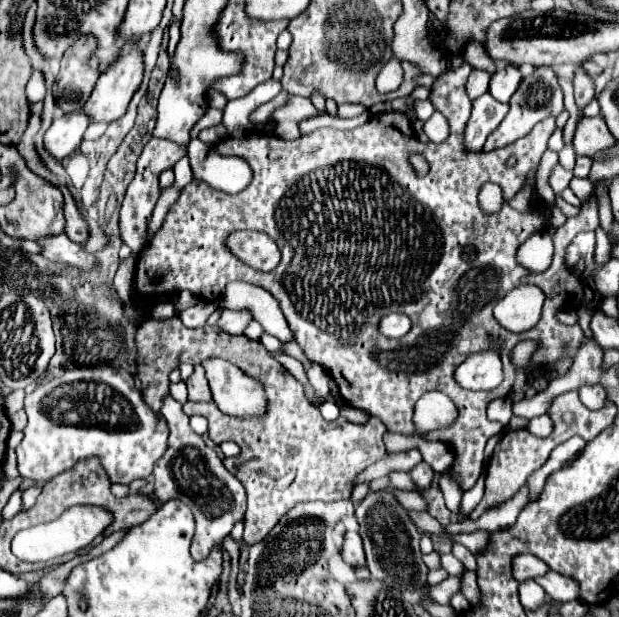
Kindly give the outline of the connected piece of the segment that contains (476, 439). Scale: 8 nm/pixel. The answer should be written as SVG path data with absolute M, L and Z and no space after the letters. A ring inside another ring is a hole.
M467 62L457 69L447 69L437 77L430 91L429 100L434 109L442 113L451 125L451 135L441 145L432 142L426 145L417 139L411 121L405 113L399 111L371 115L365 125L347 131L317 129L315 133L301 135L295 141L285 141L263 131L251 131L243 139L221 139L213 145L213 149L219 155L245 157L253 169L251 185L237 195L229 195L209 187L203 181L193 179L181 191L177 203L169 209L165 223L157 231L151 245L141 251L135 273L135 289L139 293L139 299L143 297L143 307L149 303L149 295L175 295L177 291L187 289L205 301L215 301L229 281L251 281L255 285L261 285L279 301L293 339L305 351L307 359L323 365L329 371L341 395L351 407L365 411L369 417L381 419L391 433L413 433L415 427L411 417L417 399L427 391L443 391L457 405L459 417L449 429L427 433L427 439L441 441L453 447L455 463L451 475L463 491L471 489L481 475L483 449L487 439L503 429L503 425L491 423L485 417L485 409L487 401L511 393L515 367L509 361L509 351L513 349L513 345L523 339L541 341L541 367L559 359L565 345L569 347L569 355L575 357L583 331L561 325L555 319L555 313L565 307L567 299L569 303L581 301L581 279L575 273L571 277L565 263L565 247L579 231L593 231L599 225L597 199L593 195L581 207L581 213L577 217L557 229L553 241L555 255L549 269L545 269L543 273L529 273L525 267L519 267L519 263L515 261L515 253L533 231L539 231L547 225L547 209L539 205L521 215L519 211L503 203L499 213L489 215L481 211L477 195L485 183L497 183L503 191L503 199L513 199L525 185L527 171L539 167L541 155L547 149L547 141L555 131L555 117L547 117L545 121L537 123L529 135L507 145L505 149L493 149L489 153L467 151L463 133L471 117L471 99L465 93L465 81L472 69ZM409 153L421 153L424 156L429 163L427 175L417 175L417 171L409 163ZM511 155L517 157L517 165L505 169L505 161ZM237 229L263 229L271 239L275 239L277 247L281 249L281 263L277 265L277 269L263 273L245 265L233 253L229 253L229 249L225 247L225 237ZM523 283L537 285L547 295L547 299L539 325L515 335L505 331L495 321L493 307L513 287ZM393 311L413 315L413 327L405 335L405 353L401 341L387 339L379 333L379 321ZM493 343L499 343L499 357L501 361L505 361L505 377L509 377L509 381L503 381L497 389L491 391L461 389L453 381L455 367L463 363L471 353L489 349Z

